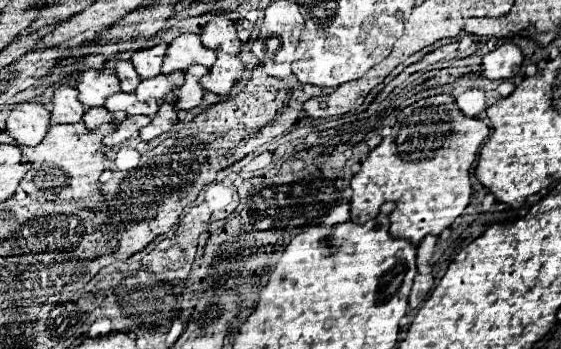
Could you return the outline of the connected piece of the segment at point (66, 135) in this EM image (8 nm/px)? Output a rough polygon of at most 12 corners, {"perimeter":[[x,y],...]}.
{"perimeter":[[111,123],[51,126],[21,148],[23,190],[101,206]]}

